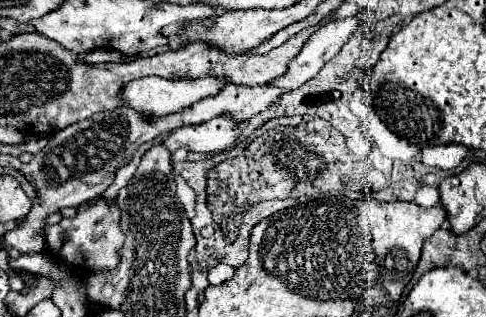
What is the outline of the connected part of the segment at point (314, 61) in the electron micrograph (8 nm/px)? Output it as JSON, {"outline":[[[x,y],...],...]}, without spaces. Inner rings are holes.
{"outline":[[[347,17],[335,23],[321,25],[303,45],[303,49],[287,63],[285,75],[277,77],[269,85],[279,87],[281,91],[293,91],[301,87],[305,81],[315,77],[321,67],[333,59],[339,49],[345,45],[345,41],[351,37],[351,33],[357,29],[359,19]]]}

